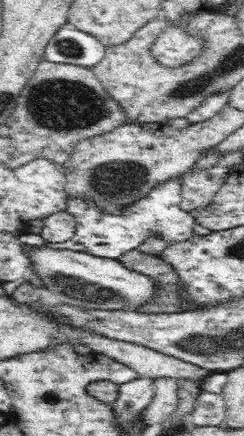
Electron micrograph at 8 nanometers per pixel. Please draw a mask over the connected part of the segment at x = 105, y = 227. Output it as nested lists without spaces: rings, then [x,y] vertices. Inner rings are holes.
[[[180,173],[176,177],[156,183],[145,197],[133,202],[130,206],[125,206],[120,214],[108,214],[100,206],[96,206],[96,202],[92,202],[92,199],[84,198],[84,196],[67,195],[65,210],[78,223],[76,235],[70,241],[46,243],[46,245],[38,245],[38,247],[70,249],[91,253],[92,256],[116,259],[130,249],[137,249],[153,234],[162,236],[168,243],[190,240],[195,235],[193,231],[195,219],[179,207],[184,176],[185,173]]]

